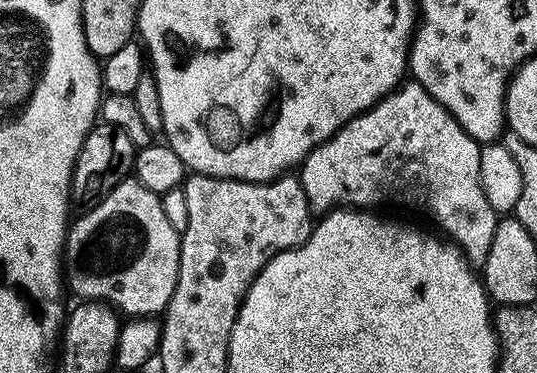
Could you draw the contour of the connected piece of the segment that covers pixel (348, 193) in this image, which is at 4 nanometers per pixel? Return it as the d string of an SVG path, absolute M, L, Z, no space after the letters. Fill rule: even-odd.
M409 79L400 87L394 89L388 97L384 97L382 101L377 102L372 109L366 109L365 112L360 113L358 117L353 117L345 125L342 125L332 137L328 137L326 141L315 146L315 148L306 155L305 160L302 161L299 166L299 180L307 197L310 210L317 215L324 215L330 212L334 207L340 206L342 203L349 207L369 207L365 205L377 205L380 201L387 200L388 197L394 197L397 201L406 201L409 205L421 204L422 207L454 237L452 240L456 242L460 252L464 254L470 262L481 263L484 262L487 251L491 247L493 231L499 220L498 210L491 207L489 200L485 197L485 189L481 185L481 151L482 146L478 141L471 135L467 135L467 133L459 127L457 120L454 119L418 81Z

